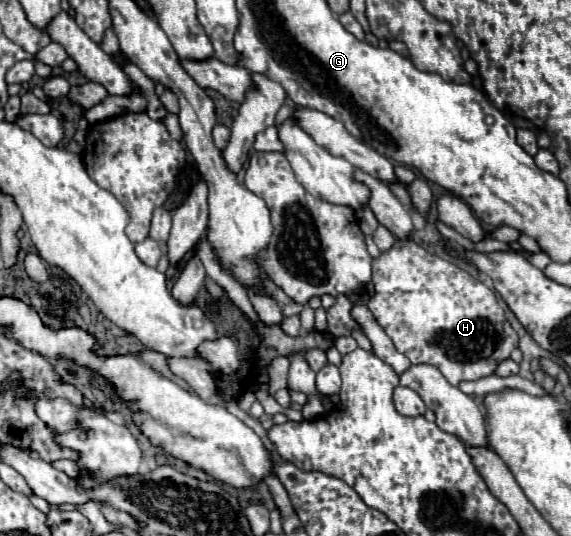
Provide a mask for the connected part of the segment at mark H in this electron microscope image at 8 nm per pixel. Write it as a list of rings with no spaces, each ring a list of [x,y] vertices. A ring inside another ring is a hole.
[[[397,240],[391,250],[381,252],[381,256],[373,260],[371,284],[373,296],[367,300],[367,308],[393,340],[393,346],[405,354],[411,364],[435,366],[453,386],[463,380],[479,380],[493,374],[497,364],[507,360],[511,350],[517,348],[519,336],[507,322],[495,292],[455,264],[425,252],[425,248],[417,246],[413,240]]]

